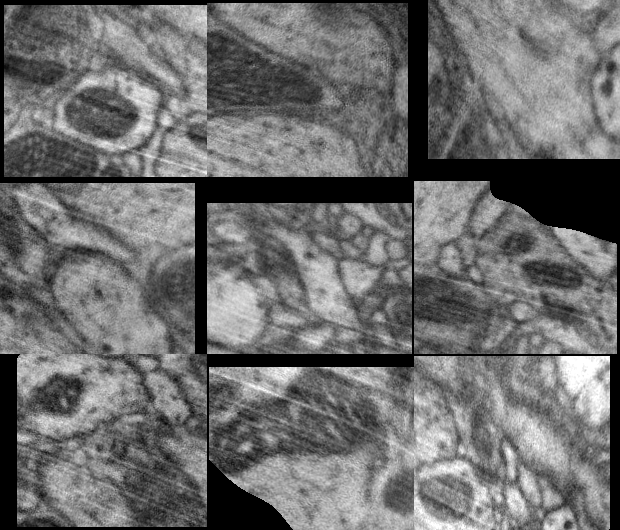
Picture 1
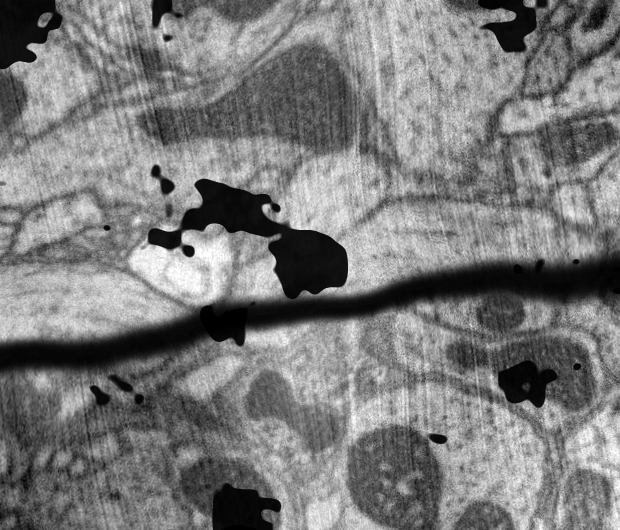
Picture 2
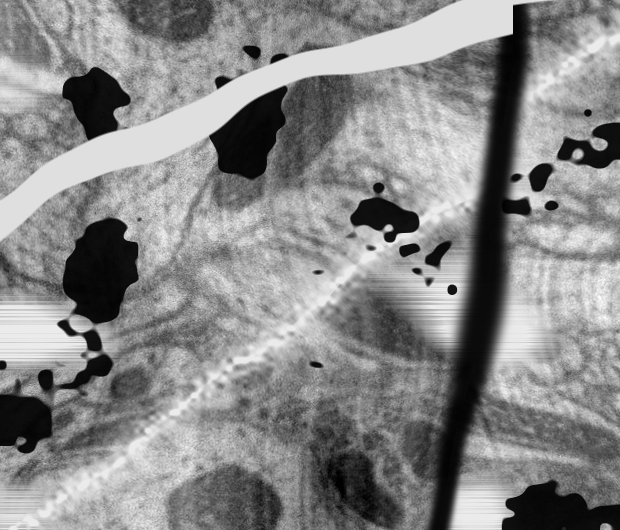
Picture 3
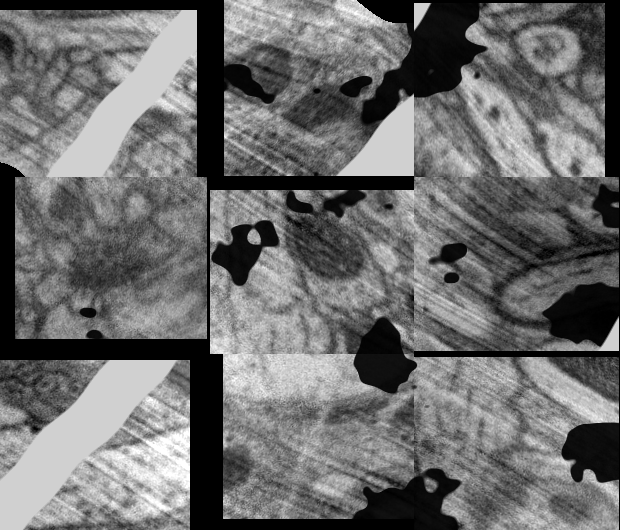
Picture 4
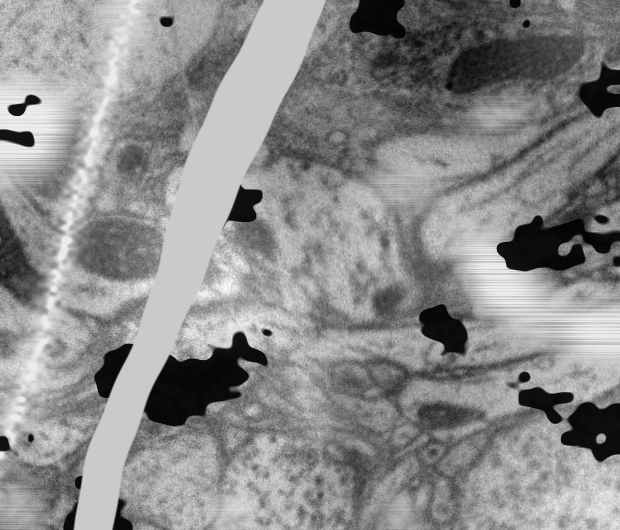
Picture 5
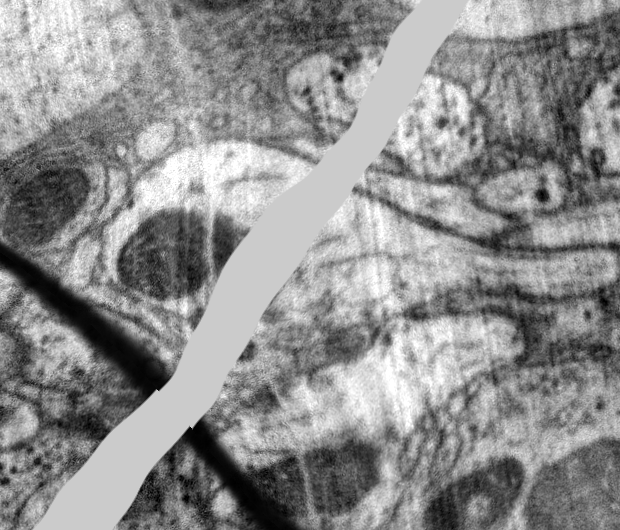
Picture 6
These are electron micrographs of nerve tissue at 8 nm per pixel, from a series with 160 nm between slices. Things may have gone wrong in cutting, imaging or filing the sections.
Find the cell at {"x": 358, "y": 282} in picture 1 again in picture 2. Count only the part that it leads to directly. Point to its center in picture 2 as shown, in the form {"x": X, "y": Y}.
{"x": 47, "y": 225}

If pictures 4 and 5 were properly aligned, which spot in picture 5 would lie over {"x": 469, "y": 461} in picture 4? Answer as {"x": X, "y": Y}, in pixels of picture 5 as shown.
{"x": 147, "y": 441}

